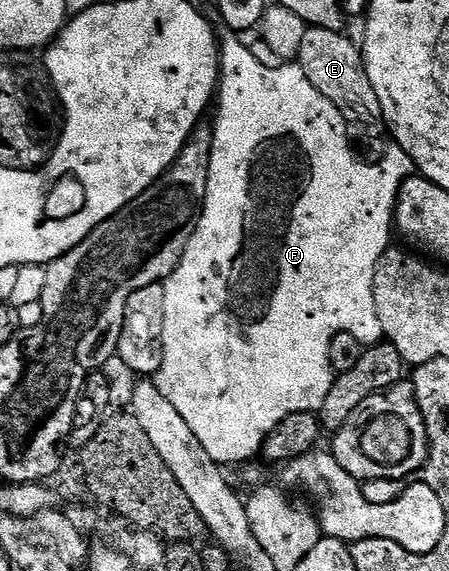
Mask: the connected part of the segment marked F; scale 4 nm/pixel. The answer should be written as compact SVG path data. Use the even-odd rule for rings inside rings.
M230 36L230 37L228 37L228 38L227 38L227 40L225 40L225 39L223 39L223 40L222 40L222 41L221 41L221 44L220 44L220 79L219 79L219 81L218 81L218 90L217 90L217 93L216 93L216 104L219 104L219 108L218 108L218 121L216 121L216 122L214 122L214 121L213 121L213 124L212 124L212 127L213 127L213 130L214 130L214 145L213 145L213 146L212 146L212 162L211 162L211 163L210 163L210 169L209 169L209 170L208 170L208 194L207 194L207 195L206 195L206 201L205 201L205 202L204 202L204 210L203 210L203 211L202 211L202 217L201 217L201 218L200 218L200 222L199 222L199 223L198 223L198 225L197 225L197 226L196 226L196 230L195 230L195 231L194 231L194 233L193 233L193 234L192 234L192 238L191 238L191 239L190 239L190 241L189 241L189 242L188 242L188 246L187 246L187 247L186 247L186 249L185 249L185 250L184 250L184 258L183 258L183 259L182 259L182 261L181 261L181 262L180 262L180 266L176 266L176 270L175 270L175 271L174 271L174 272L173 272L173 273L172 273L172 274L171 274L171 276L169 276L169 278L167 278L167 280L166 280L166 281L164 281L164 334L163 334L163 335L162 335L162 365L161 365L161 366L160 366L160 370L159 370L159 371L158 371L158 372L156 372L156 373L154 373L154 375L153 375L153 377L152 377L152 379L153 379L153 382L154 382L154 384L155 384L155 385L156 385L156 387L158 387L158 389L159 389L159 390L160 390L160 394L164 394L164 398L168 398L168 402L172 402L172 406L176 406L176 411L177 411L177 412L178 412L178 413L180 413L180 418L184 418L184 422L188 422L188 426L189 426L189 427L190 427L190 428L191 428L191 430L192 430L192 434L196 434L196 439L197 439L197 440L198 440L198 441L200 441L200 446L204 446L204 450L208 450L208 458L212 458L212 459L213 459L213 460L215 460L215 461L216 461L216 463L217 463L217 464L218 464L218 465L219 465L219 466L227 466L227 465L226 465L226 464L242 464L242 463L244 463L244 462L245 462L245 460L250 460L250 459L252 459L252 458L253 458L253 456L255 456L255 457L257 457L257 456L258 456L258 455L259 455L259 453L261 453L261 451L262 451L262 444L263 444L263 443L264 443L264 442L265 442L265 440L266 440L266 436L267 436L267 435L268 435L268 434L272 434L272 430L276 430L276 426L280 426L280 425L281 425L281 424L282 424L282 423L283 423L283 422L284 422L284 418L288 418L288 414L300 414L300 413L301 413L301 412L313 412L313 413L317 413L317 412L318 412L318 411L319 411L319 410L320 410L320 409L322 409L322 407L323 407L323 406L324 406L324 398L328 398L328 390L332 390L332 386L333 386L333 385L334 385L334 382L335 382L335 379L336 379L336 373L335 373L335 371L334 371L334 368L333 368L333 366L332 366L332 365L330 365L330 359L329 359L329 358L328 358L328 346L332 346L332 338L336 338L336 334L340 334L340 333L341 333L341 332L347 332L347 333L348 333L348 334L352 334L352 338L360 338L360 342L361 342L361 343L362 343L362 345L363 345L363 346L369 346L369 345L372 345L372 344L377 344L377 343L379 343L379 341L381 341L381 340L382 340L382 339L383 339L383 334L382 334L382 327L381 327L381 326L380 326L380 318L379 318L379 317L378 317L378 315L377 315L377 314L376 314L376 298L375 298L375 297L374 297L374 275L375 275L375 274L376 274L376 266L377 266L377 265L378 265L378 263L379 263L379 262L380 262L380 258L381 258L381 257L382 257L382 256L383 256L383 254L385 254L385 252L386 252L386 249L387 249L387 248L389 248L389 247L391 247L391 244L392 244L392 240L390 240L390 232L391 232L391 236L392 236L392 229L393 229L393 228L394 228L394 227L395 227L395 223L394 223L394 208L395 208L395 207L396 207L396 206L397 206L397 204L398 204L398 191L400 191L400 189L402 189L402 184L403 184L403 183L404 183L404 182L405 182L405 181L406 181L406 179L407 179L407 178L409 178L409 177L411 177L411 176L413 176L413 175L415 175L415 172L416 172L416 169L415 169L415 166L414 166L414 163L413 163L413 162L412 162L412 158L408 158L408 154L407 154L407 153L406 153L406 152L405 152L405 150L403 150L403 148L400 148L400 147L397 147L397 146L390 146L390 149L388 149L388 150L387 150L387 152L386 152L386 153L384 153L384 154L383 154L383 156L382 156L382 161L380 161L380 162L379 162L379 164L361 164L361 162L360 162L360 161L358 161L358 160L357 160L357 158L356 158L356 157L354 157L354 152L353 152L353 150L352 150L352 149L350 149L350 136L349 136L349 134L348 134L348 133L346 133L346 131L348 131L348 125L347 125L347 122L346 122L346 120L345 120L345 118L343 118L343 117L342 117L342 115L341 115L341 114L340 114L340 110L336 110L336 106L332 106L332 102L328 102L328 98L324 98L324 94L320 94L320 90L316 90L316 86L312 86L312 82L308 82L308 78L307 78L307 77L306 77L306 75L305 75L305 74L304 74L304 70L303 70L303 69L302 69L302 67L300 67L300 65L298 65L298 64L297 64L297 62L278 62L278 63L275 63L275 65L276 65L276 66L275 66L275 68L269 68L269 66L268 66L268 65L266 65L266 64L261 64L261 62L260 62L260 61L258 61L258 60L257 60L257 58L256 58L256 57L254 57L254 56L253 56L253 54L252 54L252 53L250 53L250 52L249 52L249 50L248 50L248 49L246 49L246 48L245 48L245 46L244 46L244 45L242 45L242 44L241 44L241 42L240 42L240 41L238 41L238 40L237 40L237 38L236 38L236 37L234 37L234 36Z

